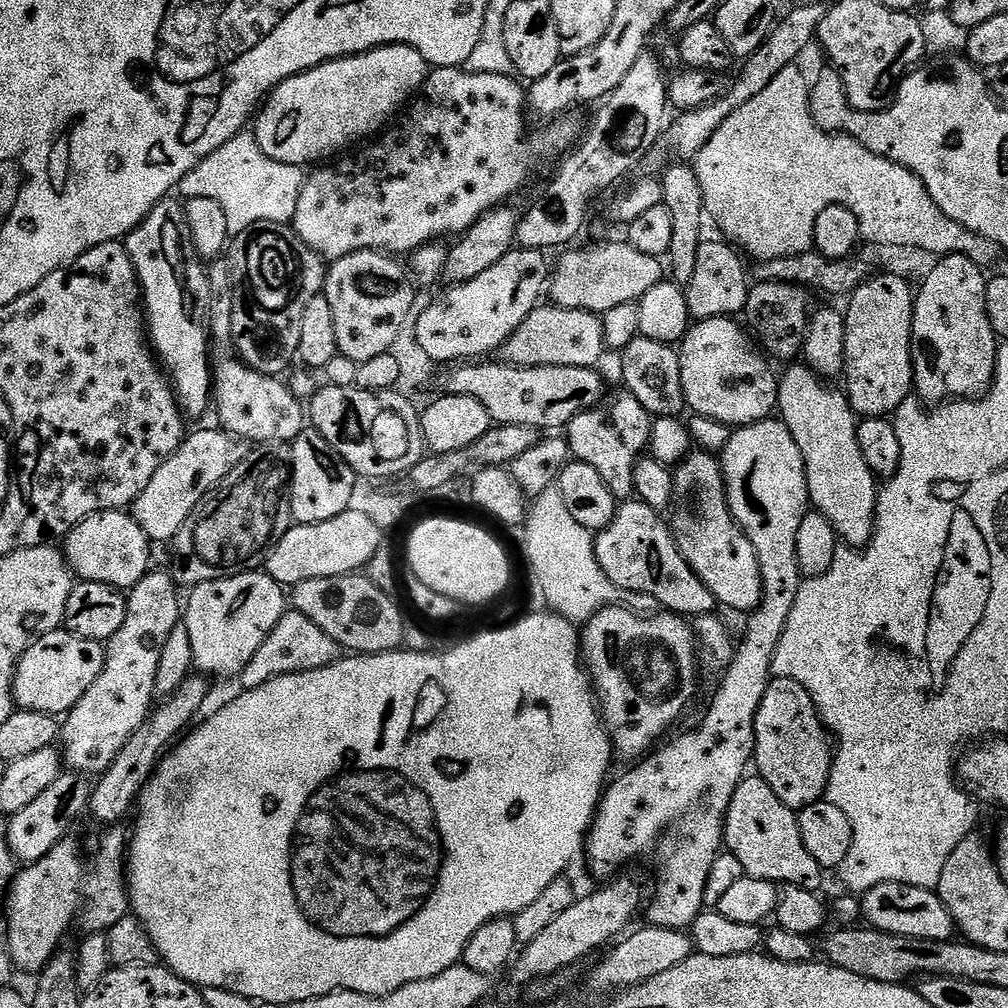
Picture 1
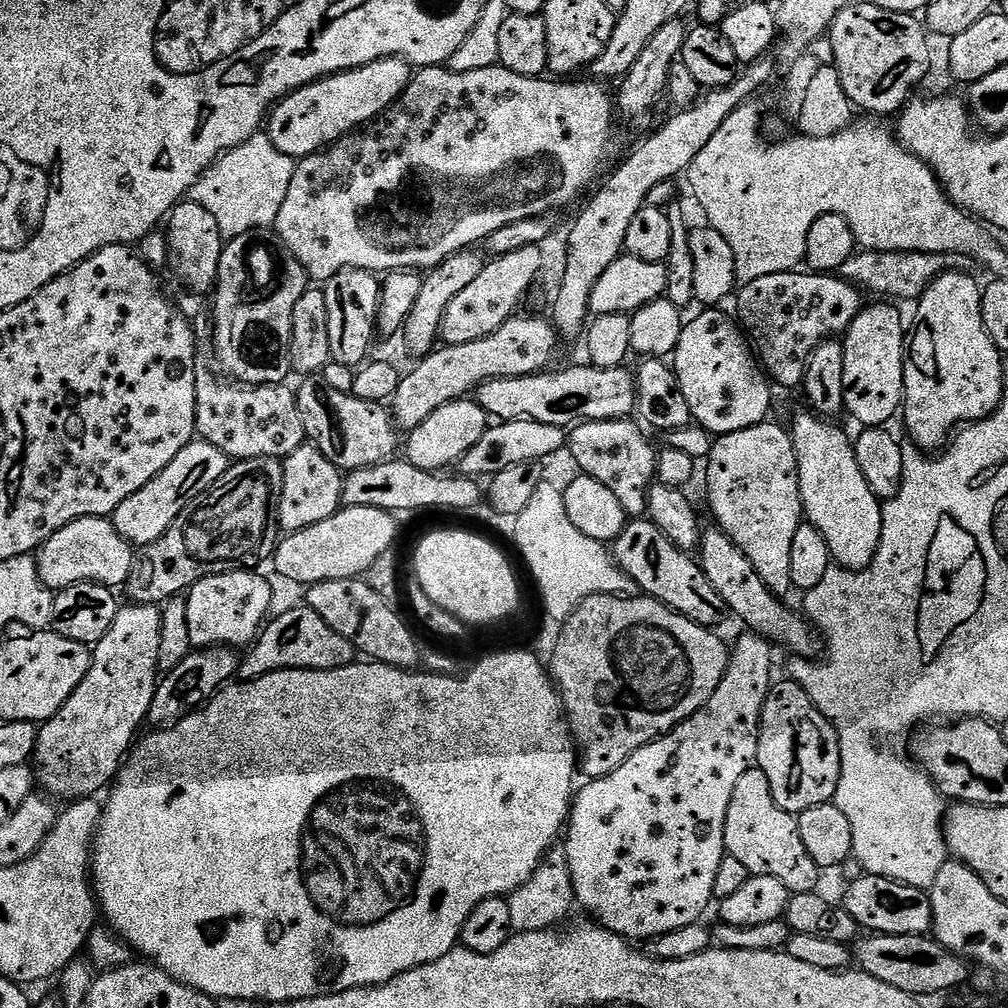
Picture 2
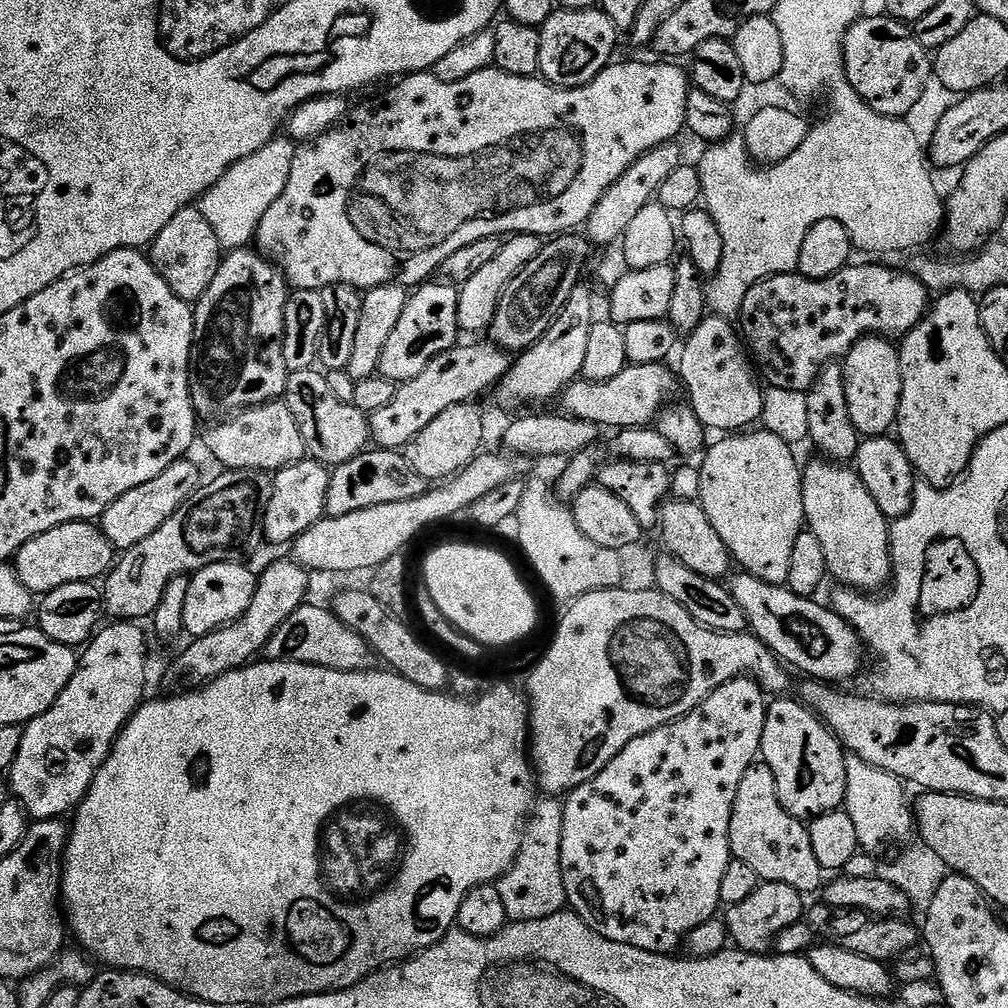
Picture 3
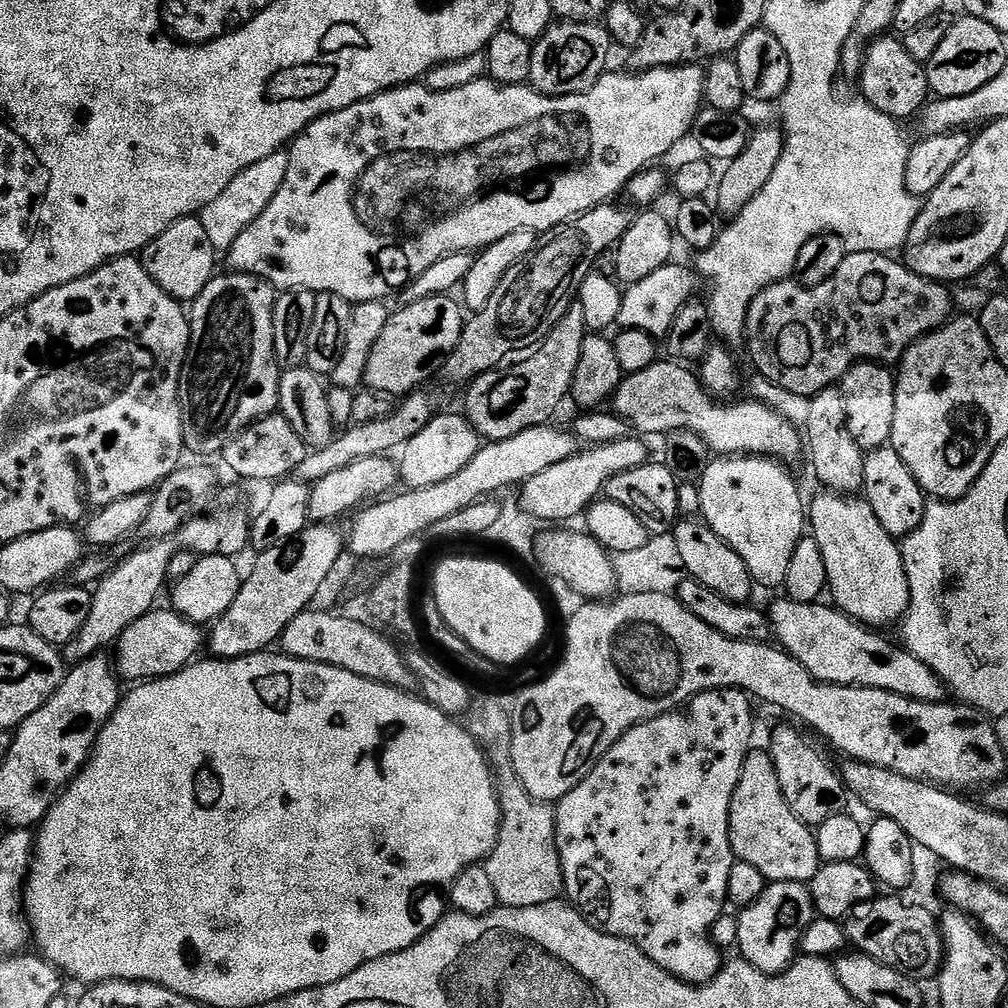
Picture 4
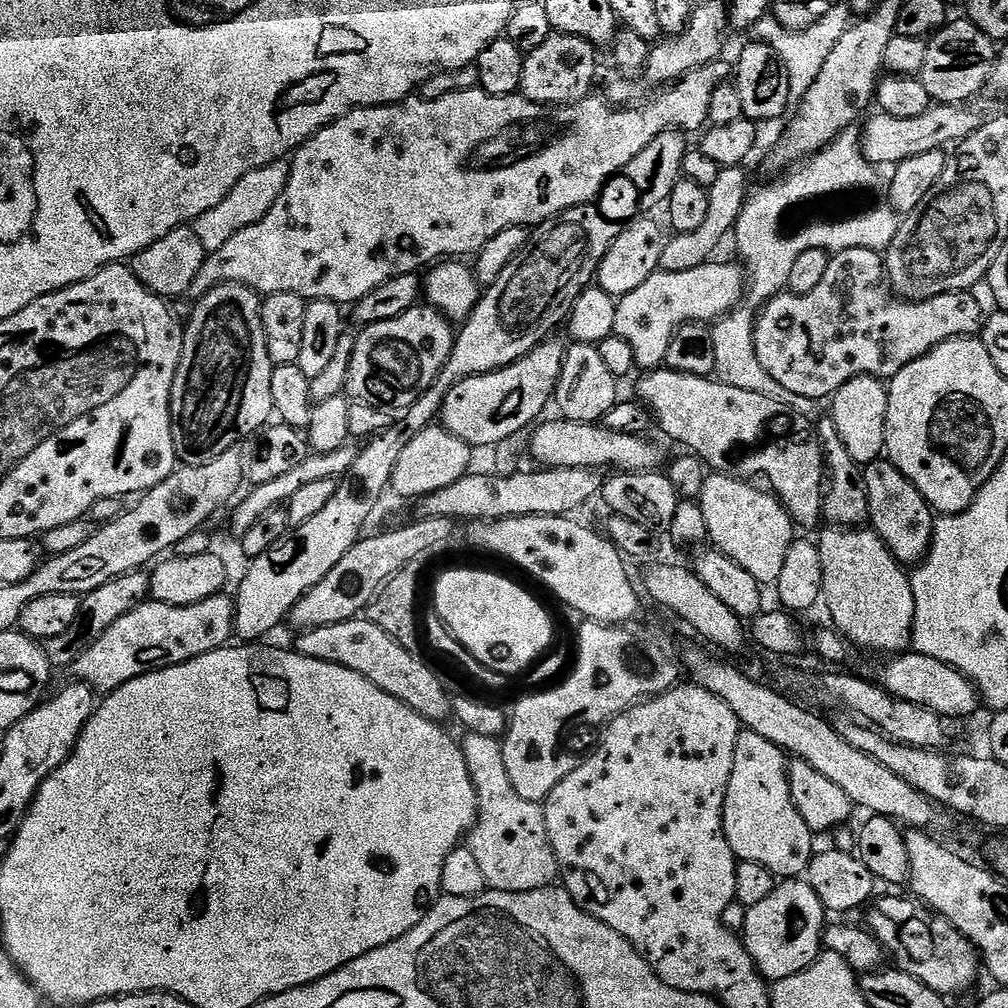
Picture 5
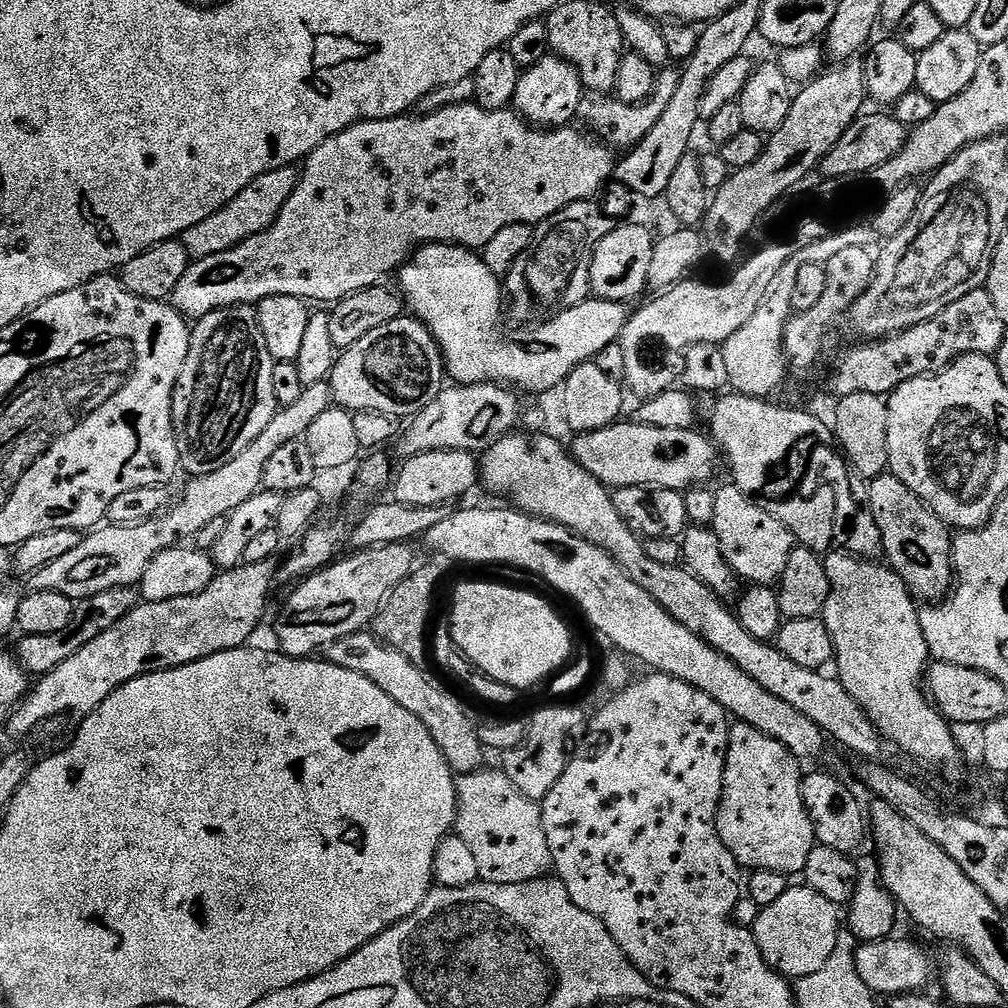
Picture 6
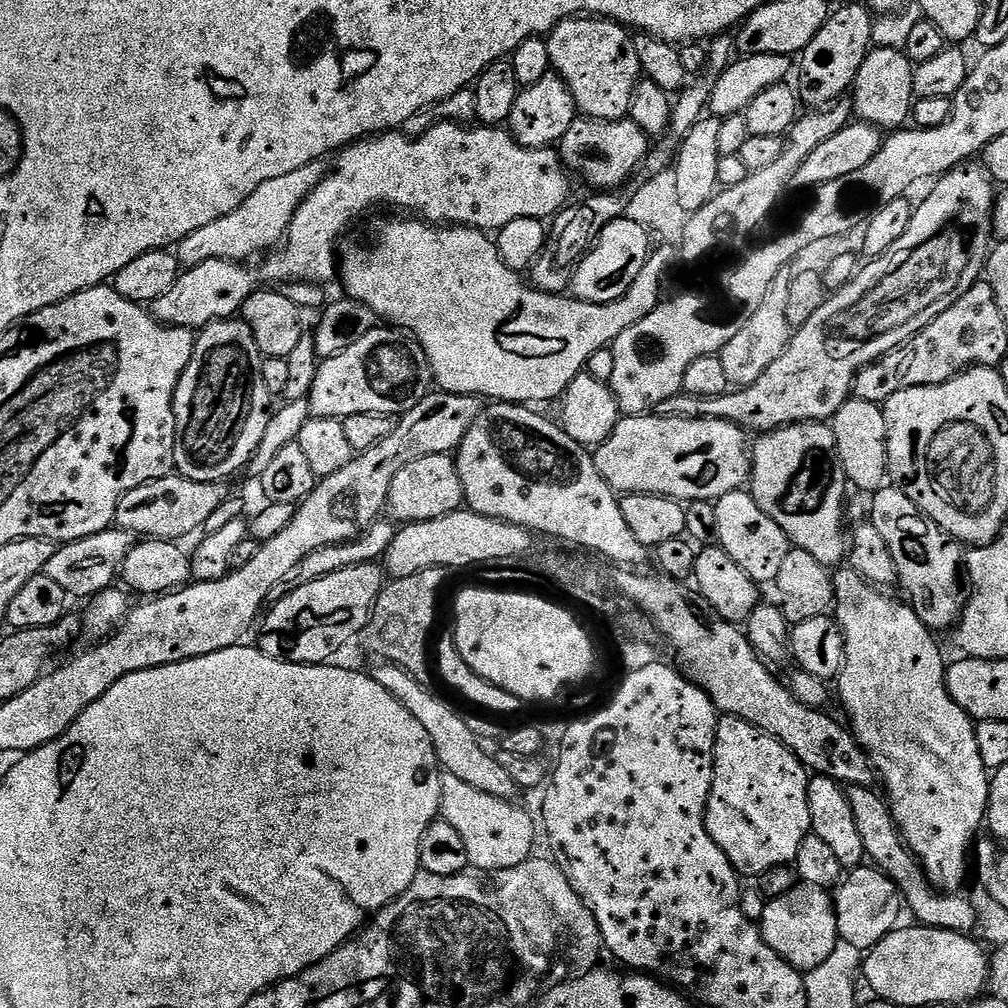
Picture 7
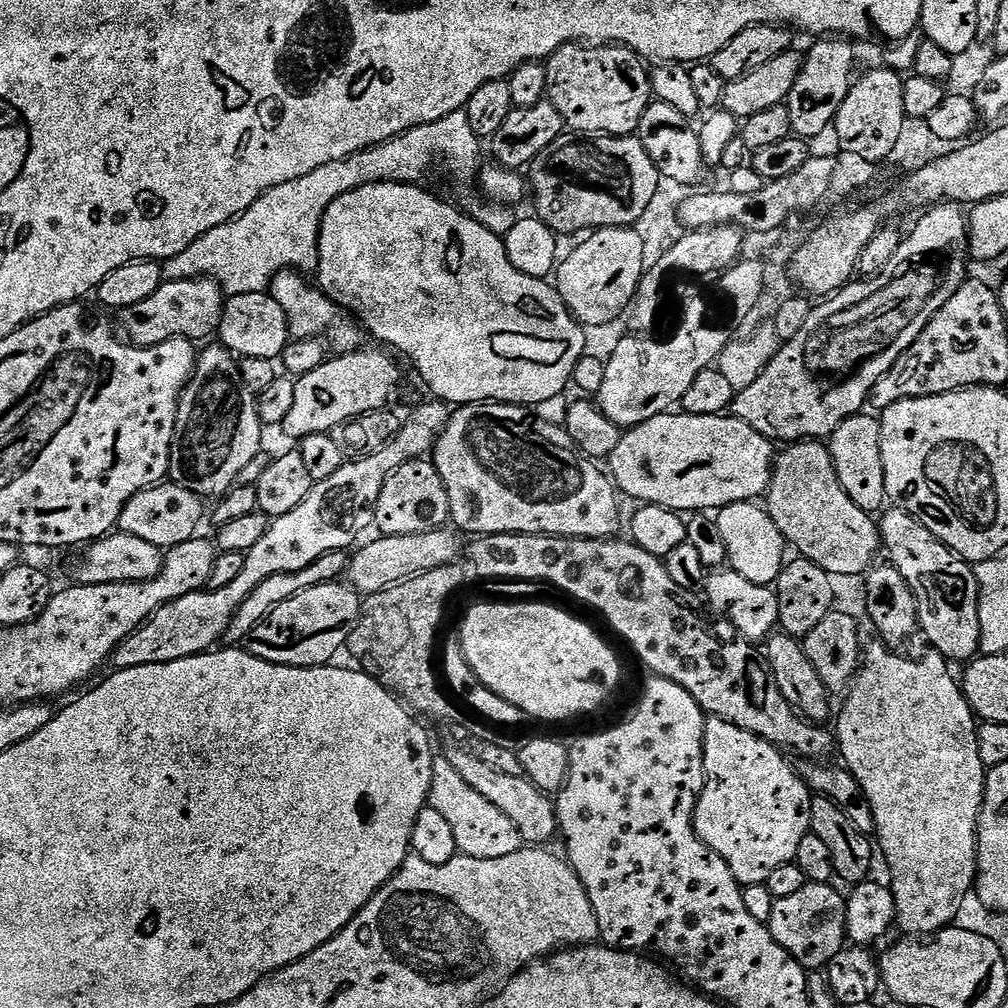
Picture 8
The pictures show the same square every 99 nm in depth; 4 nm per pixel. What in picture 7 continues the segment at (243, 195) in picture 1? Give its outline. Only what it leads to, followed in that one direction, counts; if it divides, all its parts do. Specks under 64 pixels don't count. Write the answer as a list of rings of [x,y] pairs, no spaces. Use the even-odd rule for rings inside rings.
[[[315,160],[302,170],[294,170],[294,174],[282,174],[282,178],[270,178],[270,182],[262,182],[238,210],[230,210],[226,218],[218,218],[218,222],[210,222],[210,226],[202,226],[202,230],[194,230],[194,234],[186,234],[179,244],[175,245],[174,255],[181,269],[187,270],[202,262],[211,260],[235,260],[248,262],[251,256],[259,257],[269,250],[275,249],[288,235],[288,227],[302,203],[326,175],[324,160]]]

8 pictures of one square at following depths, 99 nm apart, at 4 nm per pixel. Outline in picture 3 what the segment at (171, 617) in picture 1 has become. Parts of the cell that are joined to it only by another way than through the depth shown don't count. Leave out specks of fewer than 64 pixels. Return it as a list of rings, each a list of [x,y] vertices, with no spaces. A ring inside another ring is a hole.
[[[108,622],[88,641],[79,653],[78,667],[66,690],[58,694],[54,706],[46,714],[38,714],[30,723],[23,725],[22,746],[18,746],[18,758],[6,773],[10,792],[19,800],[24,811],[33,821],[55,820],[67,817],[80,807],[85,794],[90,790],[92,779],[112,753],[112,743],[124,728],[124,724],[145,703],[144,683],[148,680],[148,640],[139,623]]]

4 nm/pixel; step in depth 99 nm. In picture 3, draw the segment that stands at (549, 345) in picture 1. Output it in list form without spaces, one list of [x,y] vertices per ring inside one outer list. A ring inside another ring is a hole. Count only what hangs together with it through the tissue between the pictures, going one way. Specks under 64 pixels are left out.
[[[491,342],[485,344],[457,343],[456,347],[438,354],[418,378],[403,381],[397,387],[394,398],[386,406],[374,410],[368,416],[370,440],[377,448],[403,450],[410,441],[418,438],[438,414],[450,410],[450,406],[475,401],[484,391],[495,389],[500,379],[512,369],[513,357],[503,348]]]

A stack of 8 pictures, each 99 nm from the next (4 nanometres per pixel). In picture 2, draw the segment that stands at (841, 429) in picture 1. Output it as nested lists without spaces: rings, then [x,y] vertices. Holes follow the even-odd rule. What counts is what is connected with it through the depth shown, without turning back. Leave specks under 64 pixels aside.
[[[803,410],[790,423],[792,449],[798,462],[798,482],[800,497],[804,507],[804,520],[813,524],[826,538],[826,546],[830,550],[833,561],[841,568],[852,572],[861,572],[874,558],[878,550],[878,542],[882,538],[882,501],[870,490],[870,482],[862,478],[862,470],[858,466],[856,446],[853,437],[847,436],[842,429],[828,418],[821,418],[811,411]]]

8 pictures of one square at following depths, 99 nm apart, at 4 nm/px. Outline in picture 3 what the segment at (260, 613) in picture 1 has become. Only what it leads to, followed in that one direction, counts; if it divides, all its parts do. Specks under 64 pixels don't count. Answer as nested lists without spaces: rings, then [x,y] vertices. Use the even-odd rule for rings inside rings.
[[[244,562],[211,564],[195,573],[190,582],[190,591],[186,593],[185,633],[192,638],[208,635],[244,616],[254,598],[257,579]]]

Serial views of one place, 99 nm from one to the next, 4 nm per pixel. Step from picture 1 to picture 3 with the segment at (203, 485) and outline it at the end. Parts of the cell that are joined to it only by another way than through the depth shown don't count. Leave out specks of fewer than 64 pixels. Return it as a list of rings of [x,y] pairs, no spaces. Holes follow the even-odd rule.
[[[191,459],[175,460],[172,465],[158,478],[146,482],[142,486],[134,486],[134,490],[126,490],[118,502],[114,502],[100,515],[98,527],[116,550],[127,550],[138,546],[142,538],[150,538],[166,518],[179,512],[186,501],[192,499],[194,493],[201,487],[200,468],[191,464]]]

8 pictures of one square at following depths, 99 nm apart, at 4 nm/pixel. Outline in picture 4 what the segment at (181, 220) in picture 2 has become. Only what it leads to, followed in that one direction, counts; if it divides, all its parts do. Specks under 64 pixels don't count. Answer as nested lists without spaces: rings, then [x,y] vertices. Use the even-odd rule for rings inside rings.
[[[184,216],[174,222],[170,230],[158,234],[154,242],[144,247],[138,259],[150,278],[154,278],[154,282],[158,282],[158,286],[162,286],[162,290],[166,290],[170,298],[181,302],[191,302],[199,298],[202,290],[206,290],[206,286],[218,272],[216,247],[214,242],[210,242],[202,222],[196,216]]]

